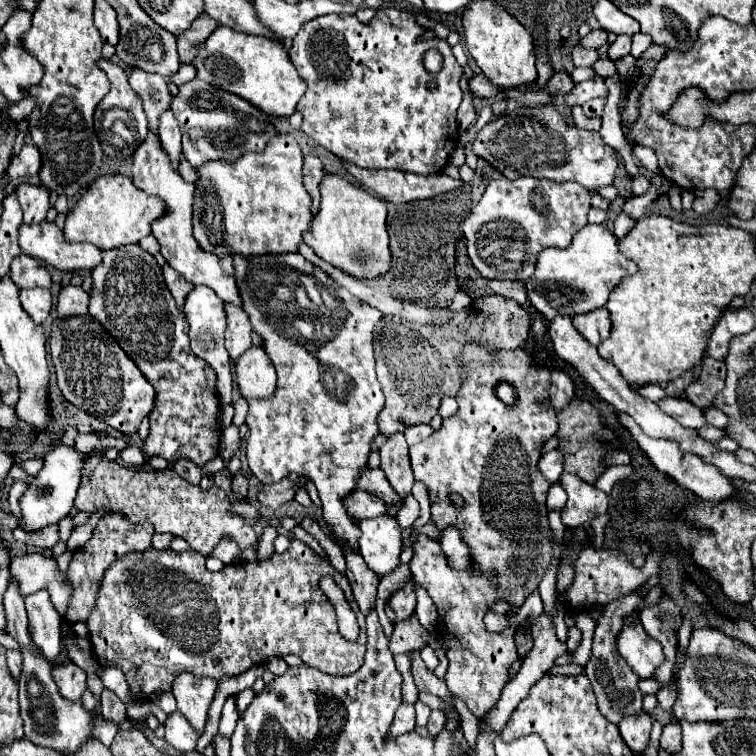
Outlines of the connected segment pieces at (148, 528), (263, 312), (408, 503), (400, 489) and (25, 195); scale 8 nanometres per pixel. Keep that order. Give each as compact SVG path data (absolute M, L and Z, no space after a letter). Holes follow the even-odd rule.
M119 512L117 514L105 514L95 530L93 530L93 536L89 538L89 542L79 548L75 552L77 558L71 560L69 564L69 570L67 570L67 578L71 580L75 592L73 592L73 598L69 602L69 608L67 608L67 614L65 618L75 624L75 622L85 622L93 604L97 602L97 590L101 588L101 576L105 574L105 568L109 568L109 564L113 564L113 560L119 560L121 556L127 556L129 552L145 552L145 548L151 546L151 536L155 534L155 528L153 524L145 522L145 524L129 524L129 520L125 520L125 516L121 516Z
M301 254L255 256L255 258L233 256L233 264L235 264L235 270L237 270L237 286L239 286L239 294L241 294L241 300L243 300L243 310L249 314L249 320L251 320L251 324L253 324L253 330L263 338L263 348L265 348L267 356L271 358L271 362L273 362L273 366L275 366L275 370L277 370L277 390L275 390L275 394L273 394L271 398L265 398L265 400L249 400L249 414L247 414L247 426L249 426L249 436L247 436L247 464L249 464L251 472L253 472L263 484L279 482L281 478L287 476L287 472L295 472L295 474L309 476L311 482L313 482L313 484L317 486L317 490L319 490L319 498L321 498L321 502L323 502L323 518L325 518L325 522L333 528L333 532L335 532L341 540L345 540L349 546L357 548L357 538L359 538L361 532L359 532L359 528L355 526L355 522L347 516L347 512L345 512L343 504L341 504L341 498L355 488L357 478L359 478L359 472L367 466L367 454L369 454L369 450L371 450L371 442L373 442L373 438L375 438L377 432L379 432L379 430L377 430L377 416L379 416L379 412L383 410L385 400L383 400L383 392L381 392L381 386L379 386L377 376L375 376L373 328L375 328L375 324L379 322L379 318L381 318L383 314L381 314L377 308L373 308L373 306L369 306L367 302L363 302L363 300L359 300L357 296L353 296L347 288L341 288L337 282L333 282L333 278L331 278L329 274L327 274L327 292L325 292L325 288L323 288L323 290L319 288L319 296L321 296L323 304L309 302L307 292L303 292L301 296L297 296L297 290L299 290L299 288L305 290L305 282L303 282L301 278L303 278L303 276L313 276L313 280L315 280L315 272L317 272L317 266L315 266L315 264L309 264L309 260L305 260ZM329 370L343 370L343 374L337 372L337 380L335 380L335 378L329 380ZM339 376L345 376L345 382L341 382ZM329 382L331 382L331 384L345 384L345 388L347 388L347 390L345 390L345 392L347 392L347 398L345 398L345 404L341 404L341 408L337 406L337 402L329 404ZM339 438L341 438L341 444L343 444L343 446L349 446L349 448L347 448L349 452L329 452L329 450L333 450L333 446L329 446L329 444L337 444L335 440L339 440Z
M409 494L401 504L401 510L397 514L397 522L399 522L399 526L411 526L417 518L419 518L419 502Z
M393 434L379 450L381 470L385 472L393 490L405 498L413 488L413 472L409 457L409 447L403 434Z
M19 184L15 188L17 200L23 208L23 222L37 224L43 222L49 210L49 192L39 184Z

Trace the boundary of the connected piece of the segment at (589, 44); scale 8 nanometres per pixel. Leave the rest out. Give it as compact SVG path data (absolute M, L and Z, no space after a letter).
M591 30L579 42L581 42L581 48L601 48L607 42L607 32L605 30Z

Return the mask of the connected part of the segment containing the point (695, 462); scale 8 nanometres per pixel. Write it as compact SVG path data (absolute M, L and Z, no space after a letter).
M621 414L619 420L621 420L621 424L631 432L631 436L637 440L639 448L649 456L649 460L653 462L653 466L655 466L659 472L671 476L671 478L677 480L681 486L685 486L685 488L689 488L691 492L695 492L699 498L715 502L715 500L725 500L725 498L729 498L729 496L733 494L731 480L727 480L717 468L713 468L713 464L705 464L705 462L703 462L699 456L695 456L695 454L681 452L679 446L677 446L675 442L671 442L671 440L649 438L627 414Z

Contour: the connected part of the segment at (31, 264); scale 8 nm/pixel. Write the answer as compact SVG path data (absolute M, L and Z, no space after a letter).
M19 254L11 262L11 280L17 288L51 288L51 276L35 258Z

